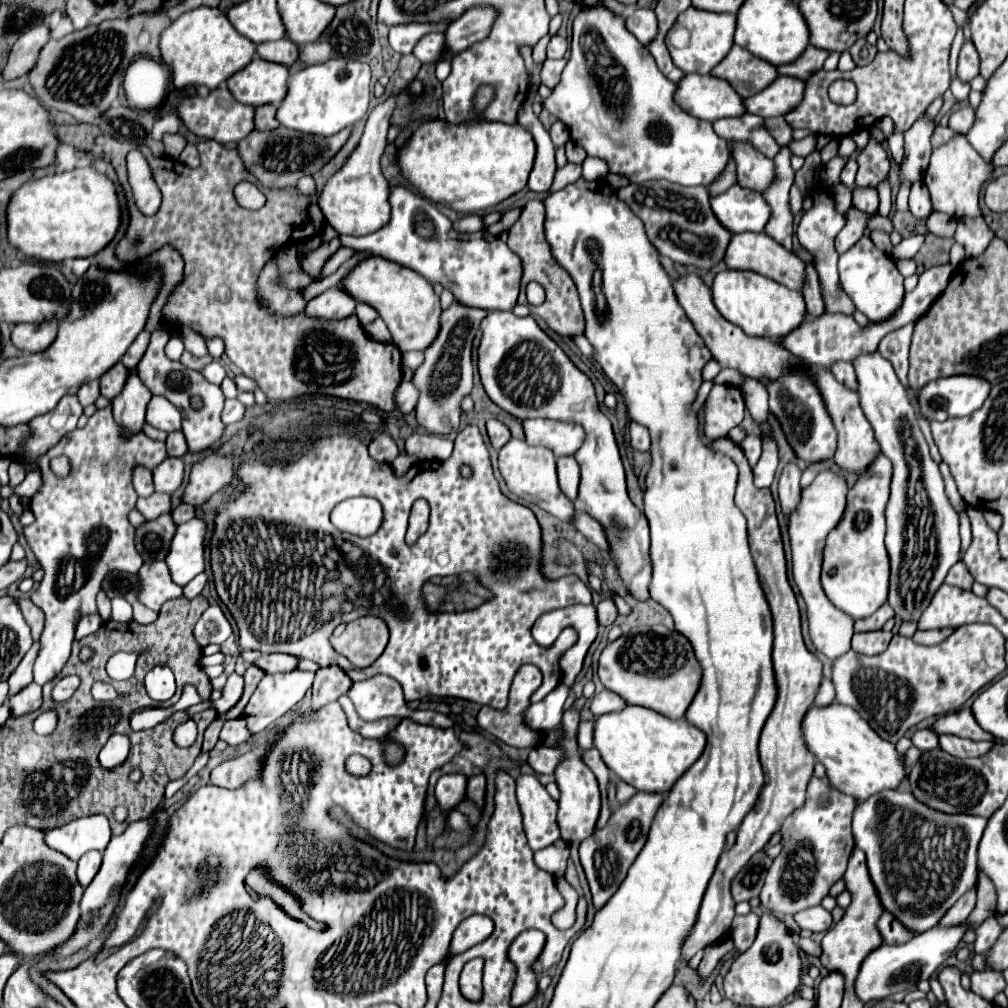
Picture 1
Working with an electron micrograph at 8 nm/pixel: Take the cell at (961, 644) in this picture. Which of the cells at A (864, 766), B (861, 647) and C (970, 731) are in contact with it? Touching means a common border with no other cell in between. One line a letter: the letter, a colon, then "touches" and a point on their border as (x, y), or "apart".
A: touches (865, 721)
B: touches (876, 653)
C: touches (949, 712)

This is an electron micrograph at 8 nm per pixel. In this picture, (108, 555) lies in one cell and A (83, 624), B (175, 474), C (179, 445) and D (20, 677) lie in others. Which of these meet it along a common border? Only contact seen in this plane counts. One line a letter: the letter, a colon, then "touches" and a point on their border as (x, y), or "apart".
A: touches (79, 619)
B: touches (159, 463)
C: touches (165, 449)
D: touches (35, 659)

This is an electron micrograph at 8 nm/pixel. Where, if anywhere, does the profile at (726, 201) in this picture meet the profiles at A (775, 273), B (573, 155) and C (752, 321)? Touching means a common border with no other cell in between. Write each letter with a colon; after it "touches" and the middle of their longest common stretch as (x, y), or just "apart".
A: touches (747, 231)
B: apart
C: apart

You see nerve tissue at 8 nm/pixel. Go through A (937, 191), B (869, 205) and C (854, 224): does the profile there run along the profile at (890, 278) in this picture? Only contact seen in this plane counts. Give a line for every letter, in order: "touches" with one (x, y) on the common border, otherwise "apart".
A: apart
B: apart
C: touches (852, 245)

